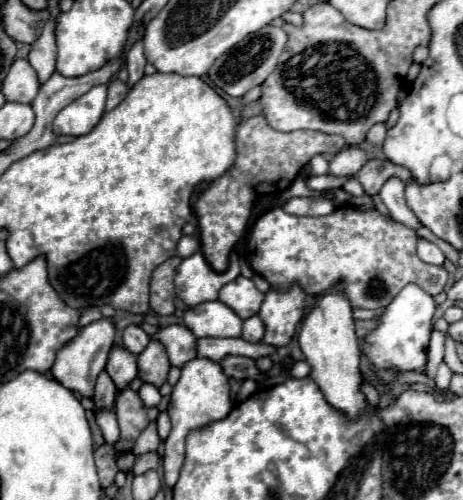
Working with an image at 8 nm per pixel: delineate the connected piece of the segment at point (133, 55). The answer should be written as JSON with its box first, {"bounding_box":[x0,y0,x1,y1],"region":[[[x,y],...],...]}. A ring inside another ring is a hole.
{"bounding_box":[126,23,146,87],"region":[[[142,23],[138,25],[138,35],[140,35],[140,39],[134,41],[134,45],[126,53],[126,69],[130,73],[130,79],[128,79],[130,87],[144,77],[146,57],[144,57],[144,43],[142,43],[142,37],[144,37],[144,25]]]}

